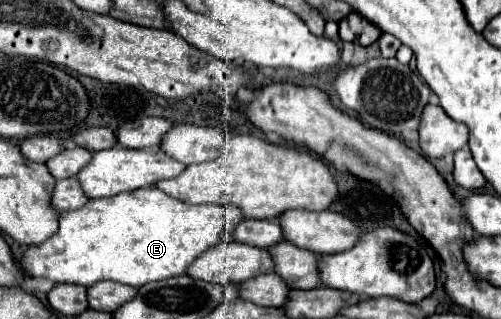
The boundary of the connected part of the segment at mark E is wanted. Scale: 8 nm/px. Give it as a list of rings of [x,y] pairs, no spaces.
[[[158,187],[136,189],[134,193],[118,193],[108,199],[88,201],[82,209],[64,211],[60,229],[48,241],[28,247],[22,257],[22,269],[30,277],[46,277],[54,283],[76,283],[90,287],[98,281],[116,281],[132,287],[142,287],[150,281],[162,281],[184,275],[188,267],[208,249],[212,249],[224,233],[244,221],[244,215],[234,205],[188,205],[178,201]]]

